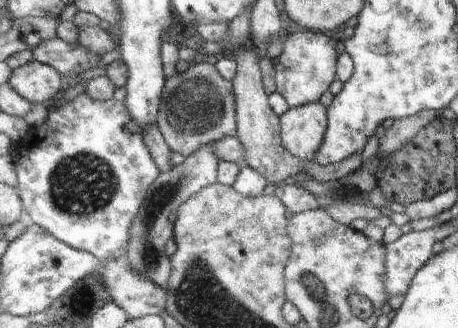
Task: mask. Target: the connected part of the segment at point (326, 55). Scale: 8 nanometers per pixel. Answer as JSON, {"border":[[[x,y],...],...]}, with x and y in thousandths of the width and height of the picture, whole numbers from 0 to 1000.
{"border":[[[662,85],[638,88],[618,119],[618,159],[594,180],[603,277],[622,296],[633,329],[692,311],[734,241],[734,152],[747,134],[710,101]]]}

